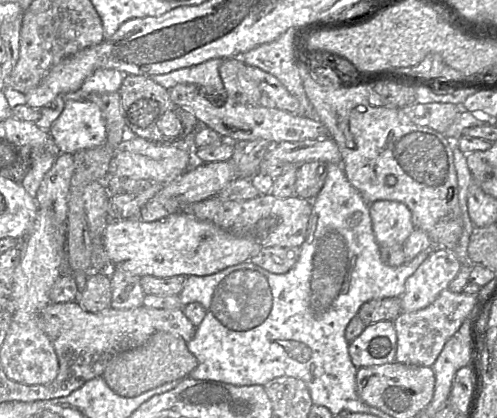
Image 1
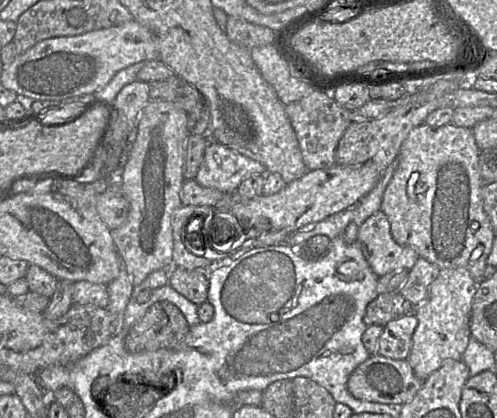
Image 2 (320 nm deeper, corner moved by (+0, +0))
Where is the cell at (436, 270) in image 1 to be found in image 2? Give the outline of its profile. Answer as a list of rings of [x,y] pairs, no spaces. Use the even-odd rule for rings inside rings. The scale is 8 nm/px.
[[[466,268],[440,269],[437,278],[428,287],[427,298],[415,308],[418,324],[412,334],[407,361],[421,381],[425,381],[447,361],[462,360],[471,338],[470,315],[476,286]]]

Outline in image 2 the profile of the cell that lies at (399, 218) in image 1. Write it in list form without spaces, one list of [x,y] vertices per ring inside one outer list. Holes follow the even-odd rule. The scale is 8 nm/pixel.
[[[381,210],[372,214],[360,225],[357,241],[363,255],[372,270],[379,277],[396,269],[410,270],[420,257],[415,250],[408,246],[399,245],[391,235],[390,222]]]

